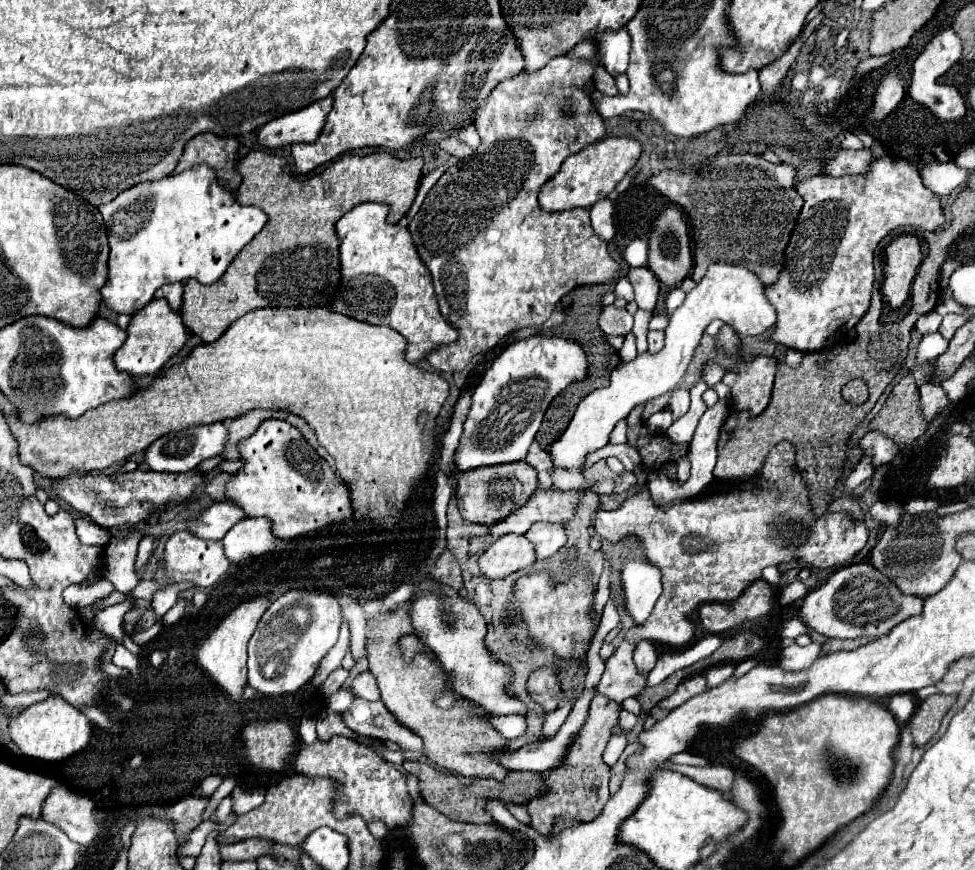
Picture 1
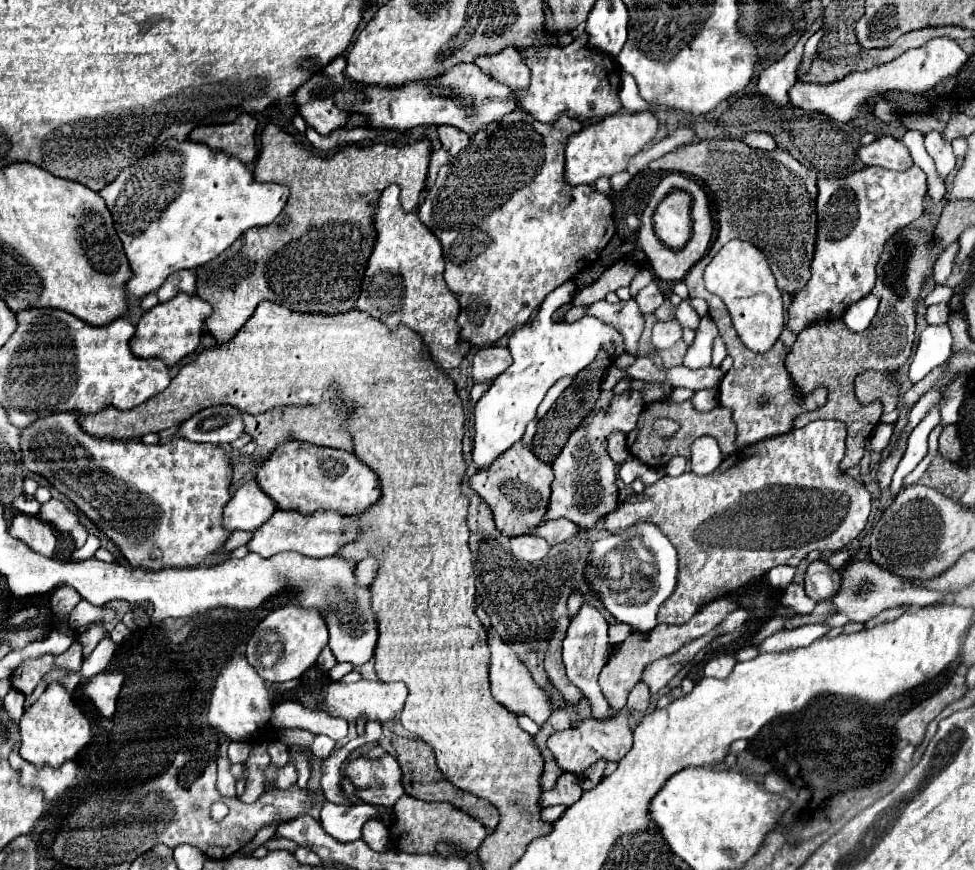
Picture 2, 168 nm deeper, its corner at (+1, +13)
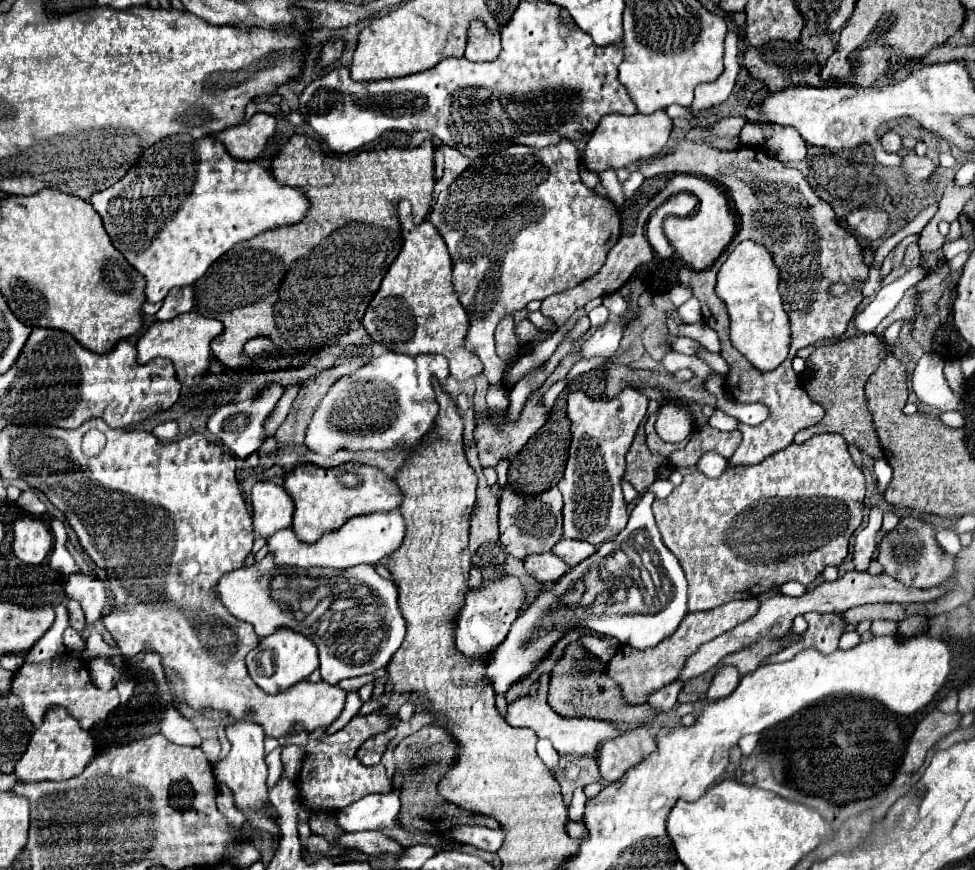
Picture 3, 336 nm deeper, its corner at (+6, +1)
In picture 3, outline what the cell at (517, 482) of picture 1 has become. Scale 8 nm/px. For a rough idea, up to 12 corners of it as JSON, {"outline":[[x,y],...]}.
{"outline":[[558,487],[498,499],[502,545],[524,559],[562,537]]}

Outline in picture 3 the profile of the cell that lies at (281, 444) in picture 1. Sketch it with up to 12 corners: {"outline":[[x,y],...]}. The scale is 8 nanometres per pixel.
{"outline":[[344,463],[286,473],[304,543],[402,501],[392,477]]}

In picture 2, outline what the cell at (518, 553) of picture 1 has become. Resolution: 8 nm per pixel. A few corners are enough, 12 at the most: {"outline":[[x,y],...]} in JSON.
{"outline":[[535,535],[511,539],[517,559],[539,561],[549,553],[549,543]]}

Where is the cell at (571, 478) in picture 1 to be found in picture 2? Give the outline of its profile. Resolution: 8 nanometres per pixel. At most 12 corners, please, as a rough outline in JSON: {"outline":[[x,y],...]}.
{"outline":[[563,377],[549,389],[537,409],[541,420],[574,378]]}

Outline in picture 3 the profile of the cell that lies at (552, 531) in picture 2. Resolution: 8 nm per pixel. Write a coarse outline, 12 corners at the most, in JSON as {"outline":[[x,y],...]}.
{"outline":[[560,539],[552,549],[574,567],[596,547],[582,541]]}

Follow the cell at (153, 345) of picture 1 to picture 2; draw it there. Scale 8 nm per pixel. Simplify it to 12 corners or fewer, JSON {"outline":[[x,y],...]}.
{"outline":[[179,293],[141,317],[137,357],[169,367],[199,347],[213,307]]}

